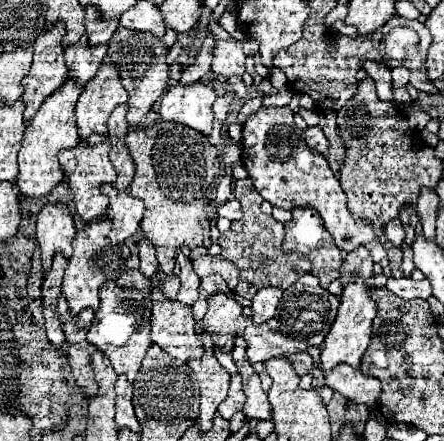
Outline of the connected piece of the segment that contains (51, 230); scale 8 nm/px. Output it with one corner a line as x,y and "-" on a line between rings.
45,205
37,215
37,241
41,247
43,273
51,269
51,259
55,253
63,253
67,259
73,253
75,223
67,205

